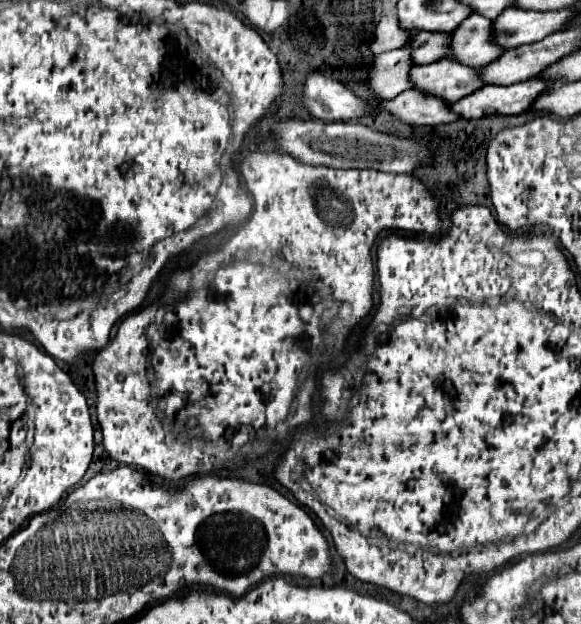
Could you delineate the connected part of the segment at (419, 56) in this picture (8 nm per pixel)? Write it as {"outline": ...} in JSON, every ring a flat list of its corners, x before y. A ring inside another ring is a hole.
{"outline":[[420,31,412,35,412,43,408,43,408,49,412,49,412,63,434,63,448,55,448,33,428,33]]}

